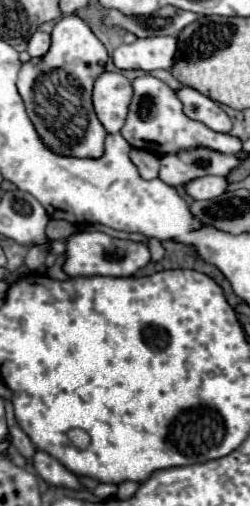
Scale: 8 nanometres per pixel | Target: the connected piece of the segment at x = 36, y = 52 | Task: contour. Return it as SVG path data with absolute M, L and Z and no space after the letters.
M36 31L28 43L28 53L34 59L40 59L50 49L50 35L44 31Z

